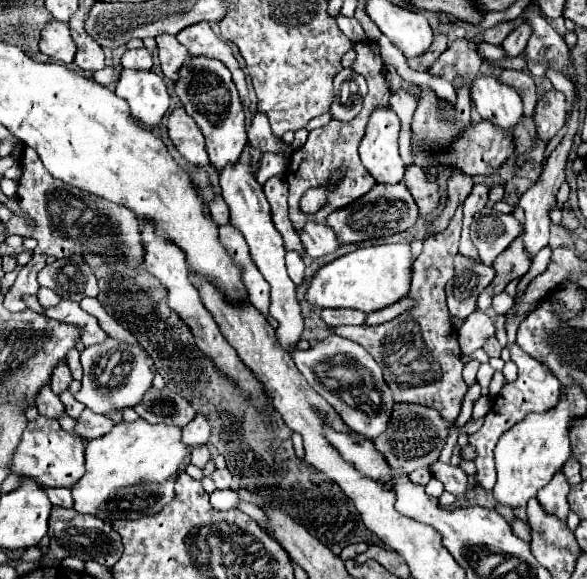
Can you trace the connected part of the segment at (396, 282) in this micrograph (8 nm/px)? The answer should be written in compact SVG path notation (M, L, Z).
M409 243L363 247L319 269L307 291L307 301L321 309L349 307L349 309L373 313L409 295L411 267L413 267L413 253Z

